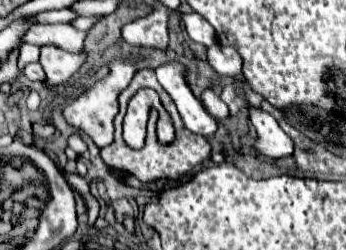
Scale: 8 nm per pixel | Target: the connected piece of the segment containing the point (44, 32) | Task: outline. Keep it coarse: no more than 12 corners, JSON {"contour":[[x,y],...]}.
{"contour":[[35,24],[22,44],[83,50],[85,32],[71,24]]}

